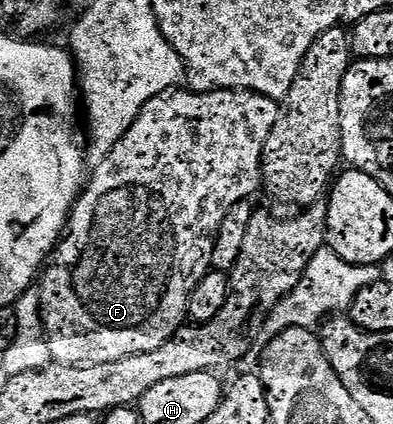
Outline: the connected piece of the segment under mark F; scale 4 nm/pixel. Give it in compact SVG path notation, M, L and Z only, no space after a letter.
M215 89L201 93L185 90L161 94L148 101L134 124L128 129L128 133L124 133L124 137L116 141L112 153L108 153L108 157L104 157L104 161L100 161L100 165L93 168L94 176L91 179L89 176L84 190L79 194L66 229L52 252L52 258L41 272L37 292L42 309L42 328L46 331L46 345L55 364L91 367L104 365L108 361L120 361L124 357L140 353L152 353L152 349L160 349L160 345L164 345L164 341L172 338L187 322L186 310L190 304L190 296L198 288L202 278L212 269L210 265L212 249L219 225L232 209L232 205L247 202L251 198L250 194L262 183L262 154L264 145L278 120L279 104L266 95L256 95L253 91L241 89Z

